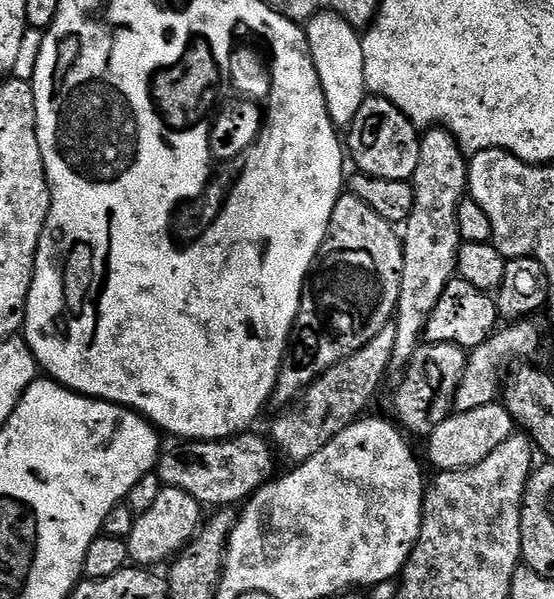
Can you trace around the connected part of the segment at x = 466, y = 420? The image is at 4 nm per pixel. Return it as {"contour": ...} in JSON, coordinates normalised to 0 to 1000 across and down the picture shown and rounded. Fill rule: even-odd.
{"contour":[[[901,671],[863,678],[845,688],[823,686],[816,693],[809,701],[794,699],[774,723],[778,768],[792,785],[827,785],[861,778],[861,771],[883,765],[883,758],[890,758],[897,745],[904,745],[919,733],[933,713],[933,703],[921,684]]]}

